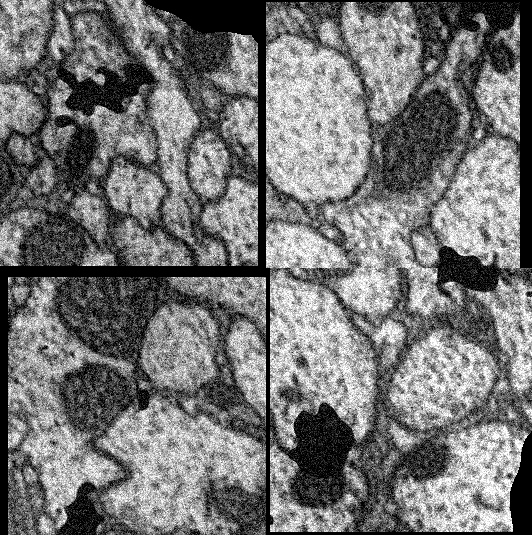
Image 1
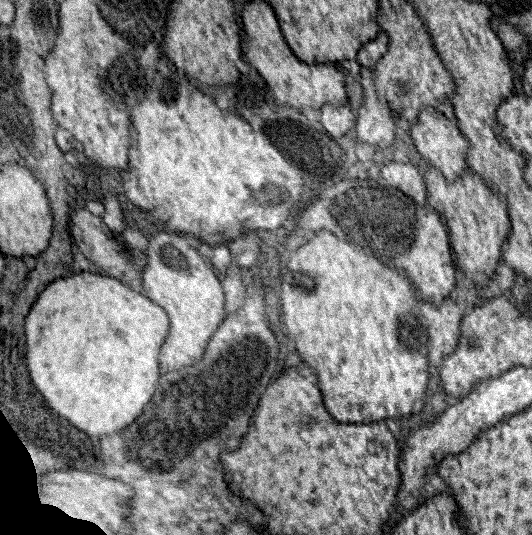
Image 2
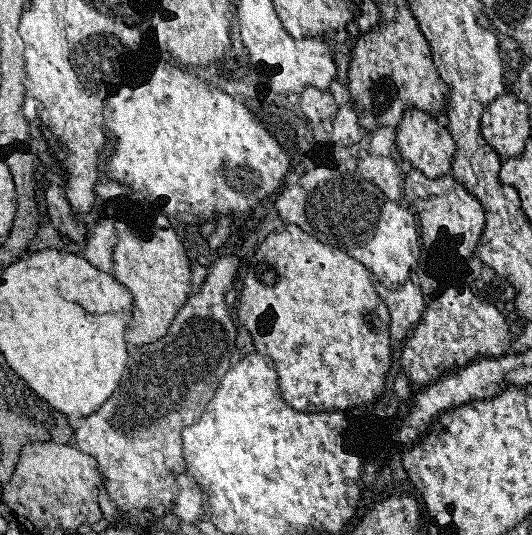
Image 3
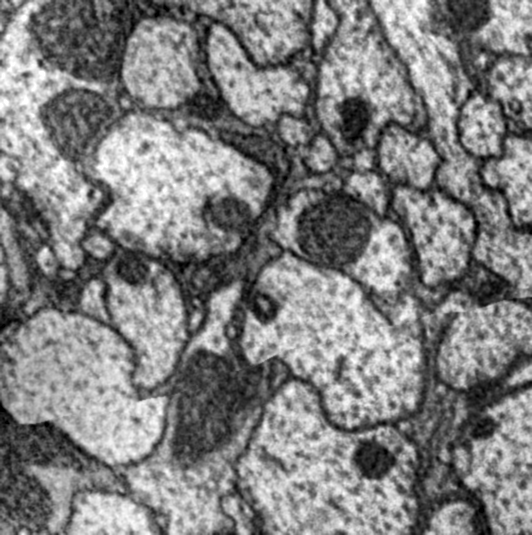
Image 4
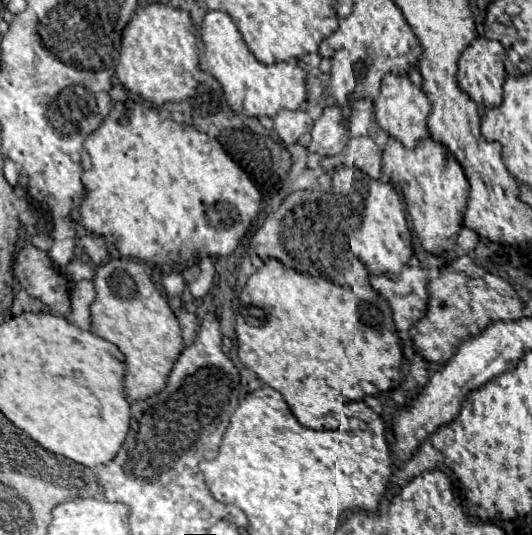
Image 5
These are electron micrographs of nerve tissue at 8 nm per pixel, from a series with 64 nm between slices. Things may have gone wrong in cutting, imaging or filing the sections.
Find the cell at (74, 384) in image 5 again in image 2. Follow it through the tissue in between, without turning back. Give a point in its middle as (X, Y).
(95, 341)

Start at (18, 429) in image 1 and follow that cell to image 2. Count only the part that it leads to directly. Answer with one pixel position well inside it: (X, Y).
(65, 139)

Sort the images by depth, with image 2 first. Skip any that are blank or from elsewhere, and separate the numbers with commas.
2, 5, 3, 4, 1

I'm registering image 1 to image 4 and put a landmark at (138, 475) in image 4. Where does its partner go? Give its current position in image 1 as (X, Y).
(334, 212)

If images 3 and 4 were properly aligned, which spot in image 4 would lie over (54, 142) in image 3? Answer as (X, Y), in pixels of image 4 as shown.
(38, 201)

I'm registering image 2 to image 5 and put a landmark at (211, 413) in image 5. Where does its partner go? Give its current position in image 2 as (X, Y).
(241, 392)

